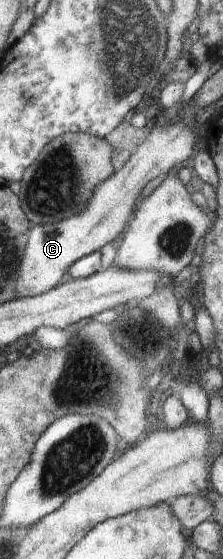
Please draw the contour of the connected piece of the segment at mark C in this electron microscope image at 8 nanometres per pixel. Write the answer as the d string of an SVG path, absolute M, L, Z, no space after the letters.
M181 119L175 121L177 124L162 130L154 124L147 140L130 153L124 167L94 189L83 211L57 223L33 227L19 267L17 298L41 295L57 287L67 277L66 272L73 262L99 251L104 244L113 244L112 241L120 236L132 220L135 205L141 199L140 193L146 183L158 176L176 172L185 160L192 157L191 128L178 123Z

